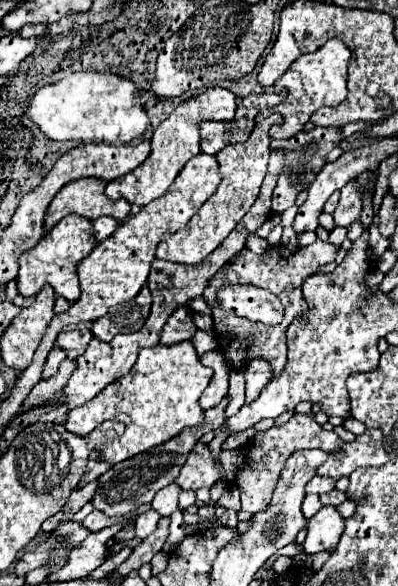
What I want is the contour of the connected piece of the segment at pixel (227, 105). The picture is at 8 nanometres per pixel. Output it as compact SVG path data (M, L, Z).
M211 87L205 93L177 105L173 113L155 129L151 137L151 155L131 173L109 181L105 187L105 195L109 199L127 199L131 205L141 205L141 207L161 197L169 189L169 185L175 181L183 165L201 151L199 149L199 123L201 121L231 121L231 117L235 115L235 107L237 107L235 95L221 87Z

